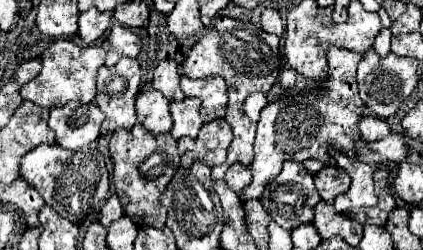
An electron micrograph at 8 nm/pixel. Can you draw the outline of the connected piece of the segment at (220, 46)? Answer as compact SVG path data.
M217 16L209 32L201 40L197 40L187 52L187 58L181 64L181 72L187 78L221 76L227 82L229 106L225 112L225 120L229 122L233 130L233 142L227 148L227 160L223 164L213 166L211 176L223 178L233 162L243 162L249 166L253 158L253 140L255 140L257 126L245 116L243 102L253 92L267 94L273 88L273 84L279 80L279 72L281 72L279 38L267 34L259 24L249 24L249 22L227 18L227 16Z

